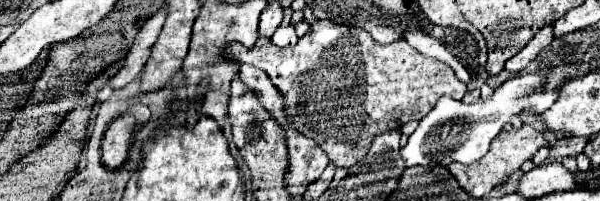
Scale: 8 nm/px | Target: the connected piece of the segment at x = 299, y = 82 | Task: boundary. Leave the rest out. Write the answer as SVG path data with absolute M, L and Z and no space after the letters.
M320 20L310 26L310 32L300 38L294 48L278 48L272 44L272 40L260 36L252 50L246 50L244 46L234 42L226 48L226 54L228 58L240 64L252 64L256 68L262 68L270 76L272 84L284 96L286 116L292 118L294 130L312 138L326 152L330 162L338 168L350 168L358 164L366 156L372 146L372 140L378 134L398 130L410 120L422 120L434 108L438 98L450 96L454 100L462 100L466 94L466 84L456 78L450 66L434 58L422 56L408 42L400 40L394 44L380 46L364 30L340 26L326 20Z

